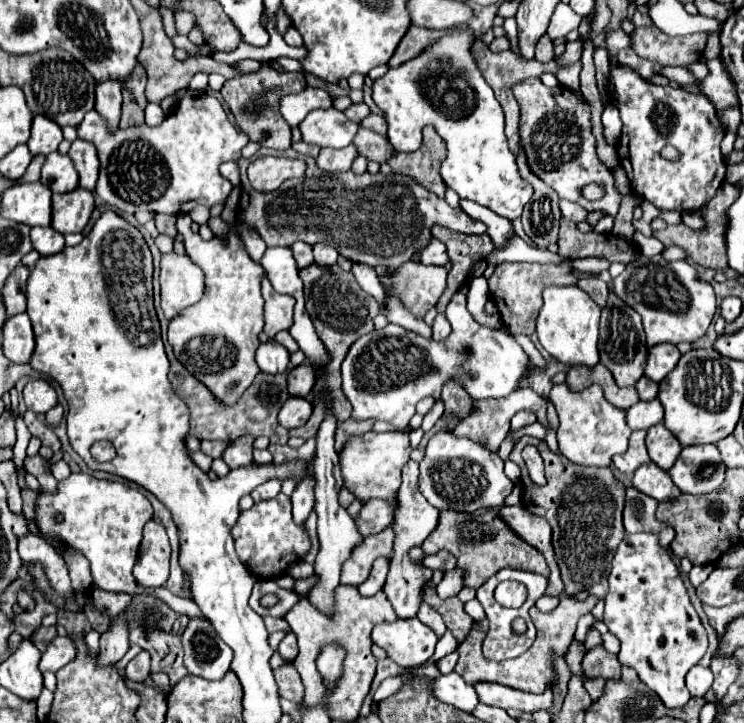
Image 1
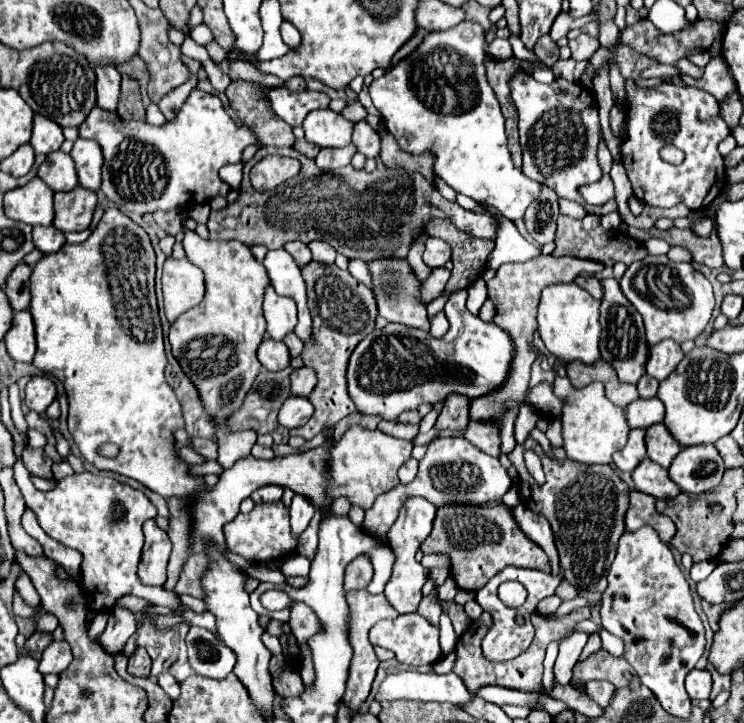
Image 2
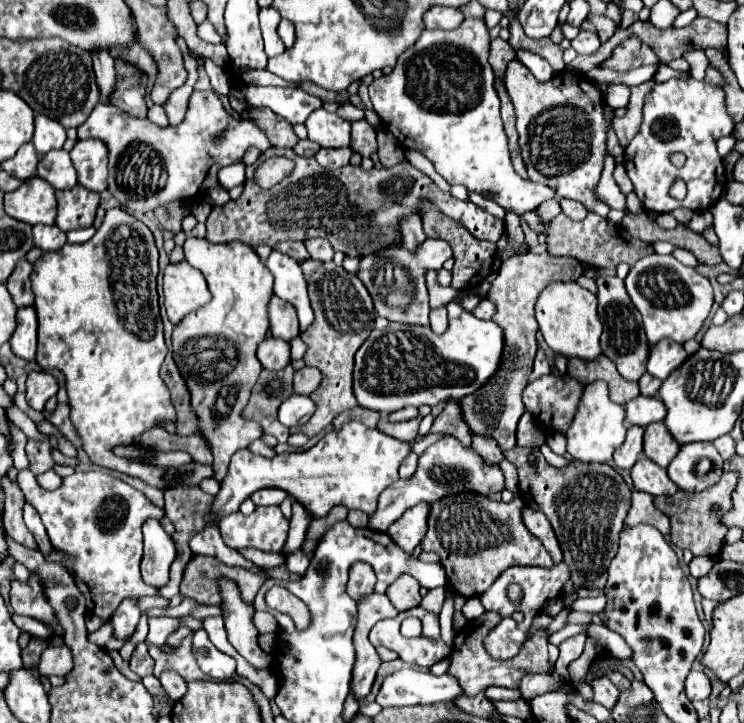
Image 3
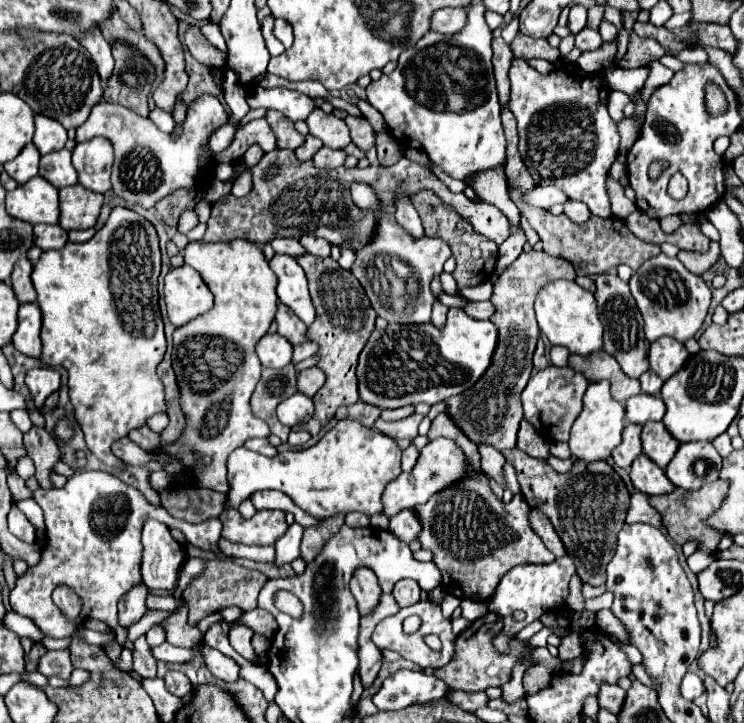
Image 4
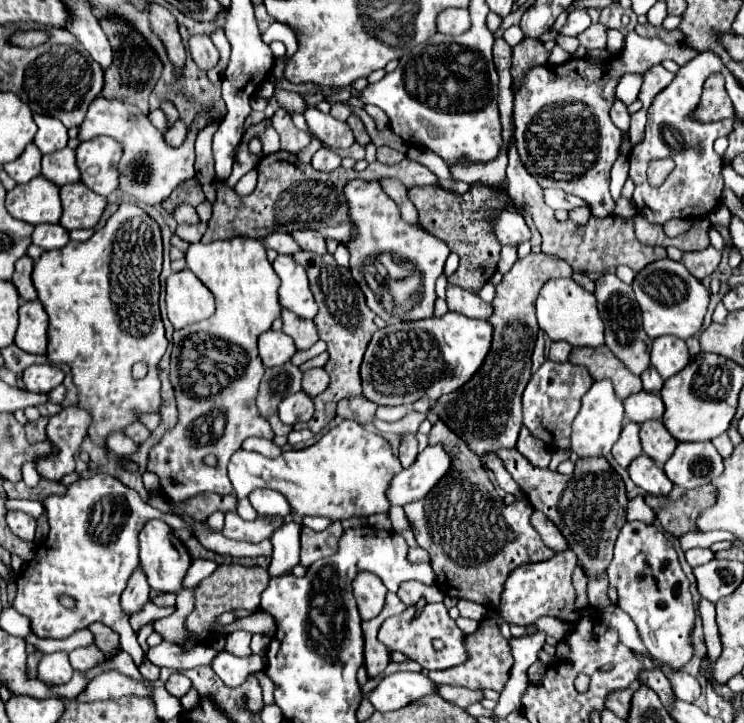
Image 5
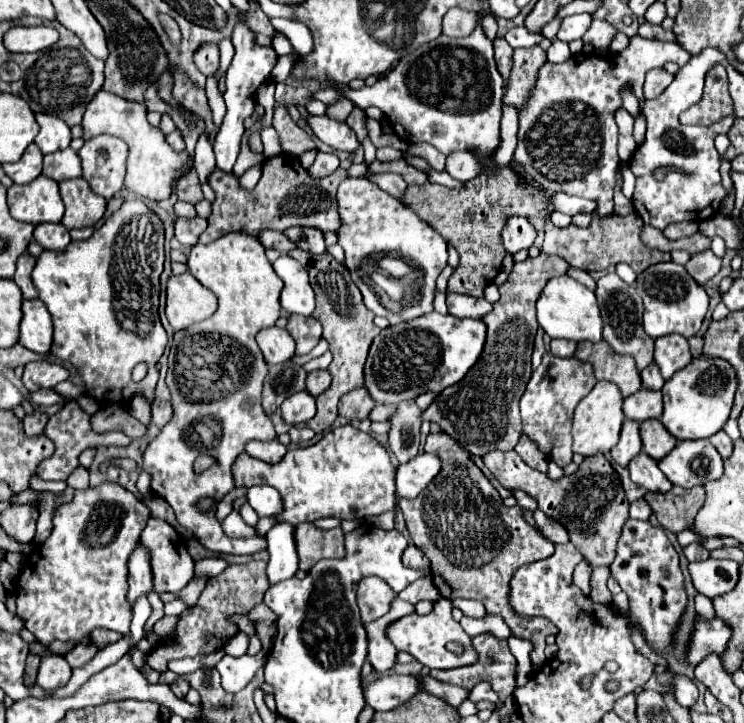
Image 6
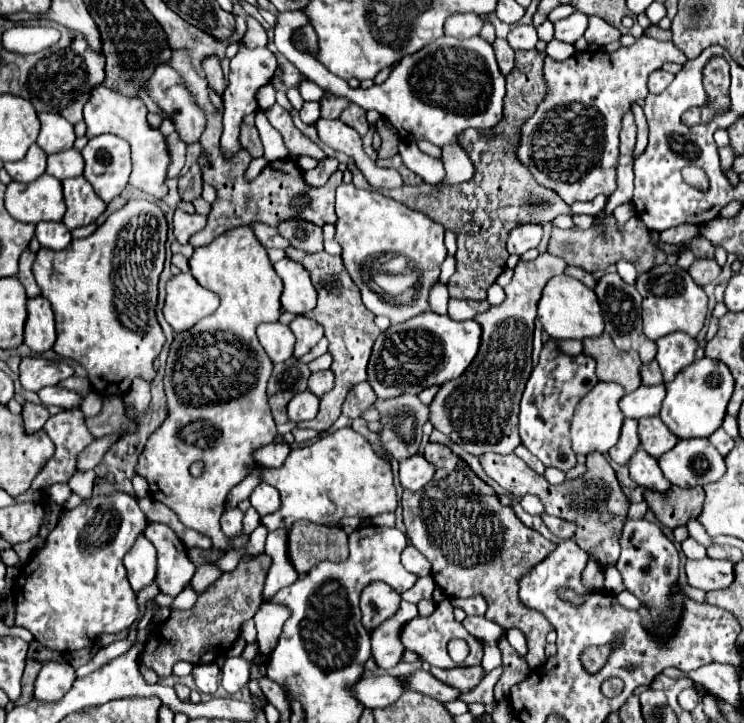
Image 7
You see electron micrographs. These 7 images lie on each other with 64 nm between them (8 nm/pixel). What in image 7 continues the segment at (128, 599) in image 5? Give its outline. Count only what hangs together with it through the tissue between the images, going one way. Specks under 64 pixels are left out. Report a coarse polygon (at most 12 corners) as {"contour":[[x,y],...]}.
{"contour":[[144,534],[124,556],[138,592],[156,578],[156,548]]}

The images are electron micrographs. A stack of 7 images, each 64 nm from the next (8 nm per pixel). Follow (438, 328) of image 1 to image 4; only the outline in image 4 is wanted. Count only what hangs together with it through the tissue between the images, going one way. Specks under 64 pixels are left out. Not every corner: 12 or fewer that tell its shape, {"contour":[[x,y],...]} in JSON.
{"contour":[[440,300],[434,302],[432,324],[442,328],[448,308]]}

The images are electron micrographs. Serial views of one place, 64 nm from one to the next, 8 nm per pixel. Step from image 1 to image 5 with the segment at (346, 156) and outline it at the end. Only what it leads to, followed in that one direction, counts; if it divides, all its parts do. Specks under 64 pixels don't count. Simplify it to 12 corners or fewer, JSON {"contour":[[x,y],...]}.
{"contour":[[320,148],[312,158],[312,166],[320,172],[332,172],[342,158]]}

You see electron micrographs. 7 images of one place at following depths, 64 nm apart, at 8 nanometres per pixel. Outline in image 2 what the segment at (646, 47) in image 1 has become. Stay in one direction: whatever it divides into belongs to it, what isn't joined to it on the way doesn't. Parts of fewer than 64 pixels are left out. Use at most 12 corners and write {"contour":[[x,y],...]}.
{"contour":[[650,20],[620,30],[618,42],[660,64],[708,50],[720,22],[696,20],[674,34]]}

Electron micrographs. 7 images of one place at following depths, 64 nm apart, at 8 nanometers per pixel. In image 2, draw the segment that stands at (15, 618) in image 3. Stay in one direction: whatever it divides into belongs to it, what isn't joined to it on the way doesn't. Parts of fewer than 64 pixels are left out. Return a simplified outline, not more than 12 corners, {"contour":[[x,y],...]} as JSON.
{"contour":[[44,614],[36,620],[36,632],[54,632],[58,620]]}

